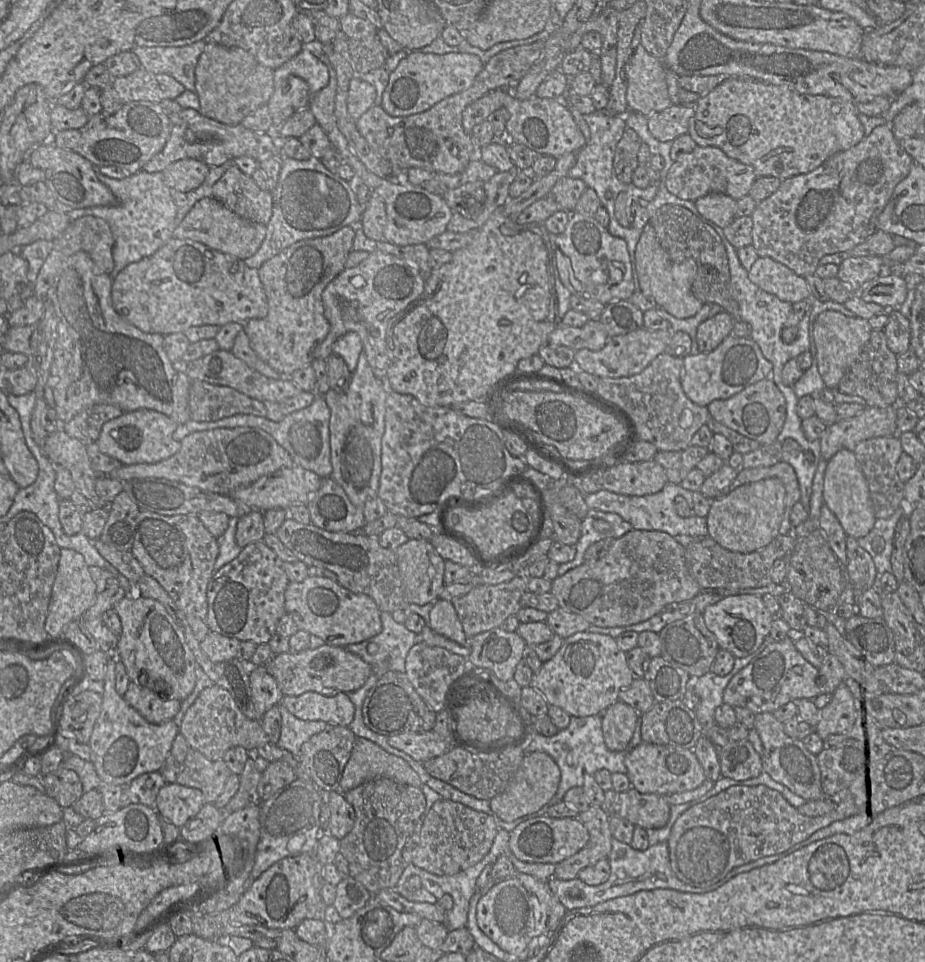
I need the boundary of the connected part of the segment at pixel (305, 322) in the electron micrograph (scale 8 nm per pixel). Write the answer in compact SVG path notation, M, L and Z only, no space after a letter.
M345 226L332 235L300 240L267 260L258 270L268 301L268 314L262 319L250 319L244 325L250 346L256 355L283 377L305 366L311 365L315 348L330 331L325 317L322 292L325 287L345 269L345 262L352 251L355 231Z

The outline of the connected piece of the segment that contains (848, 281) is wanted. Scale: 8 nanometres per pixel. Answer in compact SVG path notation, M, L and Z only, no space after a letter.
M850 256L841 262L836 277L855 294L865 283L882 275L884 271L885 257Z

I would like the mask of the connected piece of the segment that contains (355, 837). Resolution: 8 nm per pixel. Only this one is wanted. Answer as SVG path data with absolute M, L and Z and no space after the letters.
M376 778L347 791L344 793L344 797L353 806L356 814L354 827L339 840L340 852L349 863L349 875L363 884L371 894L375 894L381 889L395 889L406 866L402 850L426 810L426 798L421 788L397 783L389 778Z

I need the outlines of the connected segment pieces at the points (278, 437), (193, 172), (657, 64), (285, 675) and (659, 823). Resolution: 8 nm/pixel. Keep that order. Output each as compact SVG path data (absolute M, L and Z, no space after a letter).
M316 396L311 405L291 414L285 415L279 422L269 420L267 417L258 417L247 414L236 414L215 422L197 422L189 420L186 423L178 424L174 431L173 438L182 441L184 437L199 431L211 430L215 428L236 428L253 427L269 433L279 445L281 445L292 457L294 464L316 473L321 478L331 477L331 450L329 438L330 409L324 396Z
M182 159L170 164L164 171L165 184L171 190L190 192L205 180L210 167L196 159Z
M639 44L629 62L627 73L628 87L626 99L629 110L650 116L673 105L665 79L665 64L663 60L654 57Z
M324 644L316 649L297 653L288 651L273 655L265 665L284 696L299 696L305 692L351 692L361 688L373 673L372 666L346 647Z
M631 787L618 794L608 814L627 819L644 829L661 828L669 821L670 807L664 796L640 793Z

